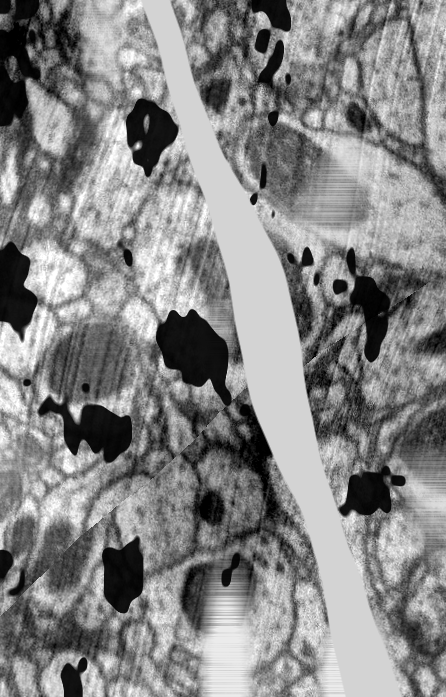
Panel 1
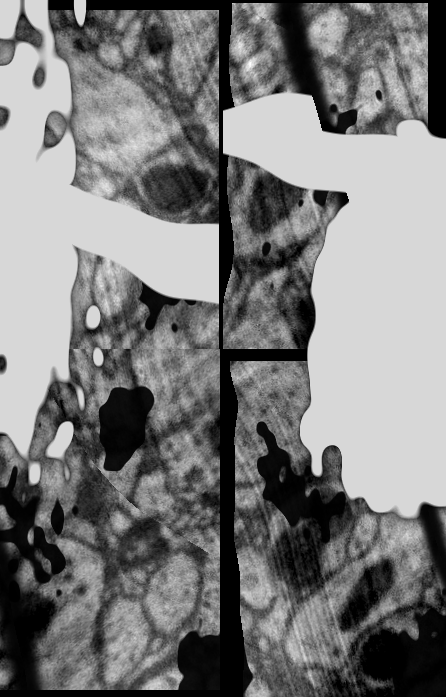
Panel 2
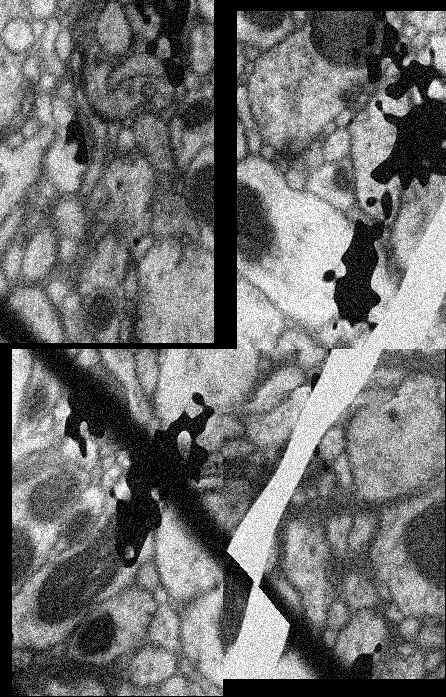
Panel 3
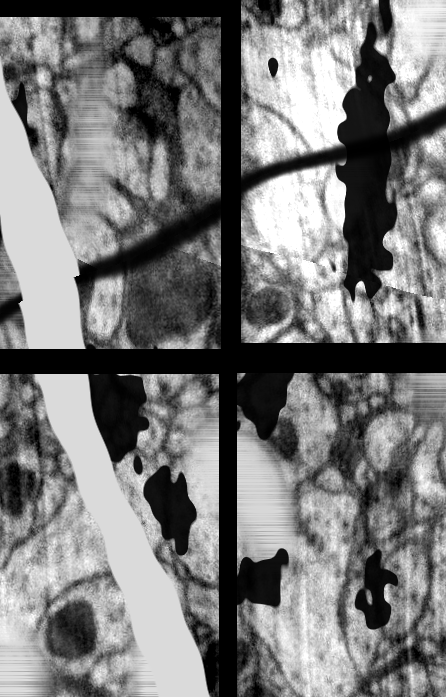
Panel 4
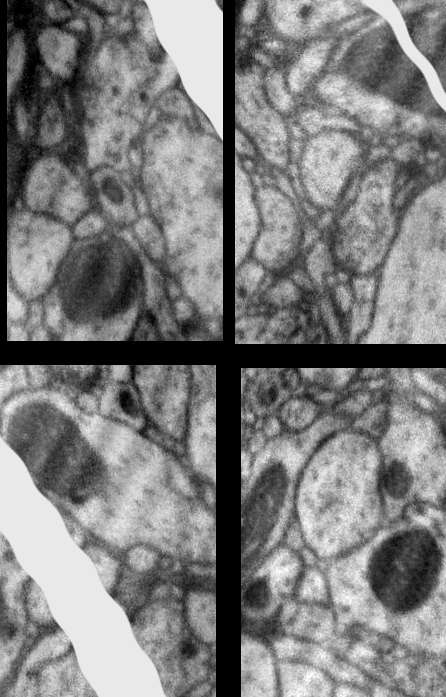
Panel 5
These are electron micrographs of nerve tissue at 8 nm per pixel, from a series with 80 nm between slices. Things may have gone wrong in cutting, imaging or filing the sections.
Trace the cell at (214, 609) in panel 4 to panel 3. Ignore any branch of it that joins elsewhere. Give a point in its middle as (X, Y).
(165, 632)

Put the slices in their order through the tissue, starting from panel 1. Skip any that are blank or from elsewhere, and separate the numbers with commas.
1, 5, 3, 2, 4

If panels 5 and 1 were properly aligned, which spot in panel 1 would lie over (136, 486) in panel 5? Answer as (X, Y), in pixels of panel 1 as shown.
(376, 197)

